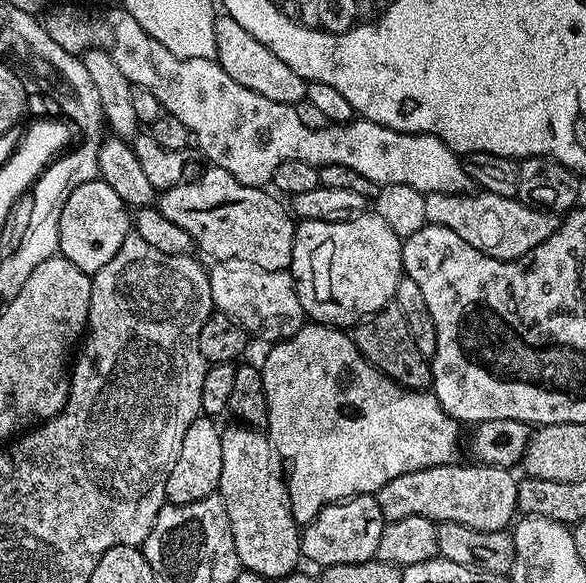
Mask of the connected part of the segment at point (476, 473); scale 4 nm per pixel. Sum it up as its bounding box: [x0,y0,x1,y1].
[374,464,517,532]

